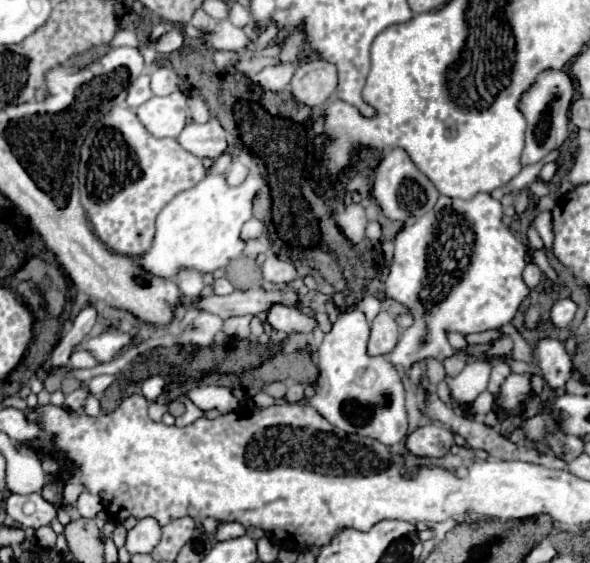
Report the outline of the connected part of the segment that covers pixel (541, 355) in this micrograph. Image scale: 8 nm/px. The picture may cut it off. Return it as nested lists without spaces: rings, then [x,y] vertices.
[[[540,338],[538,342],[538,366],[540,376],[548,382],[552,390],[560,390],[574,374],[572,358],[564,344],[554,338]]]

